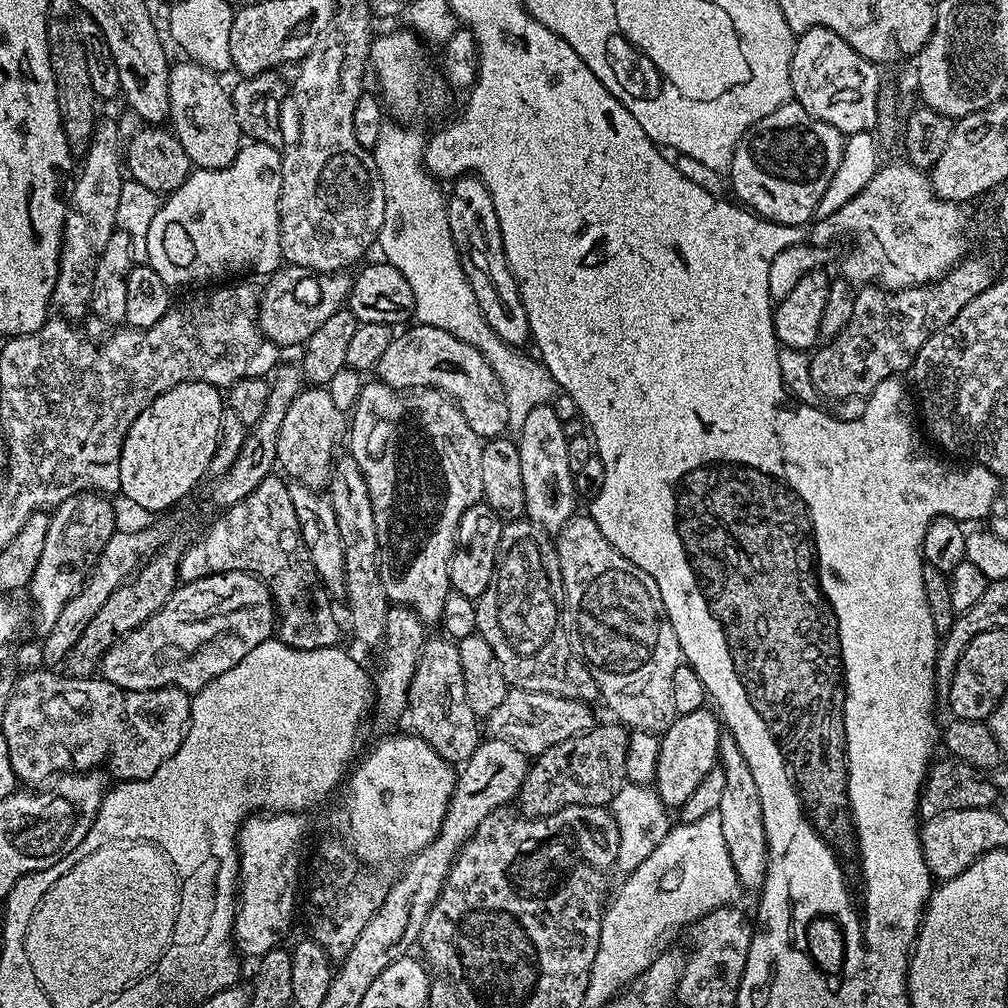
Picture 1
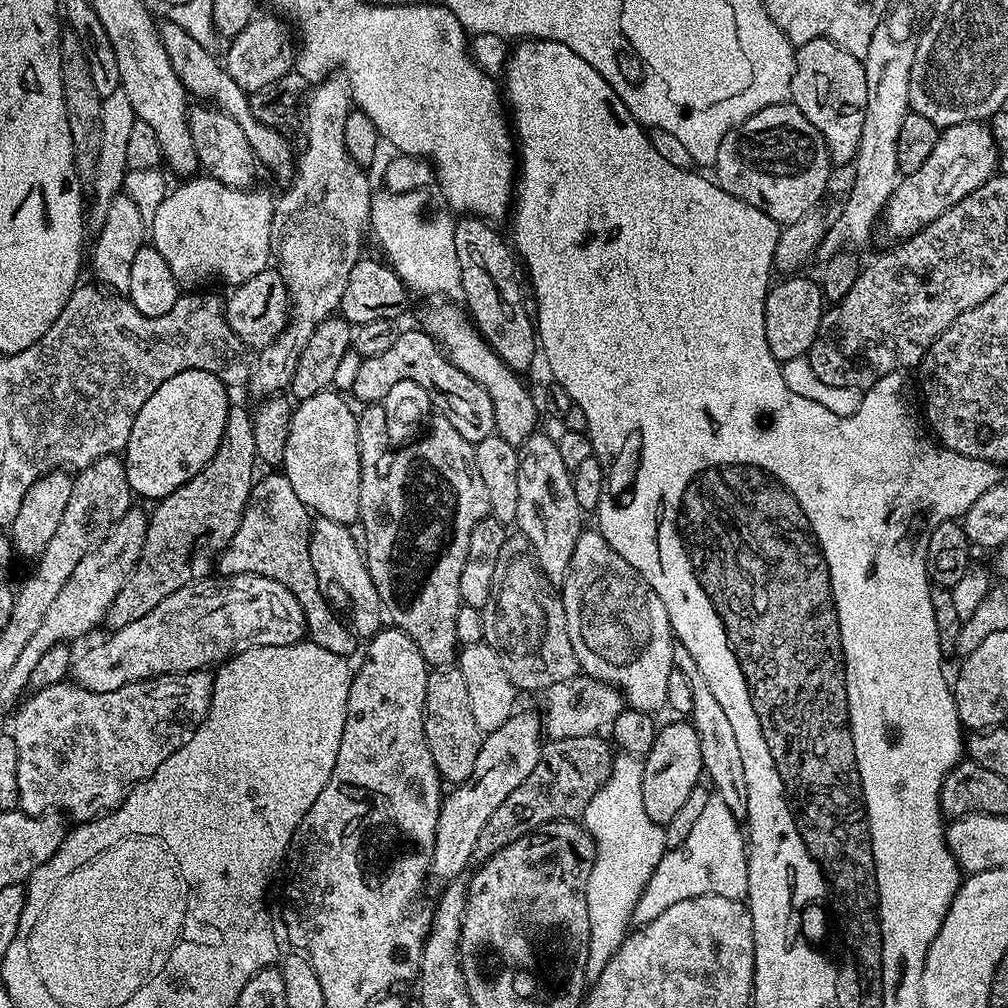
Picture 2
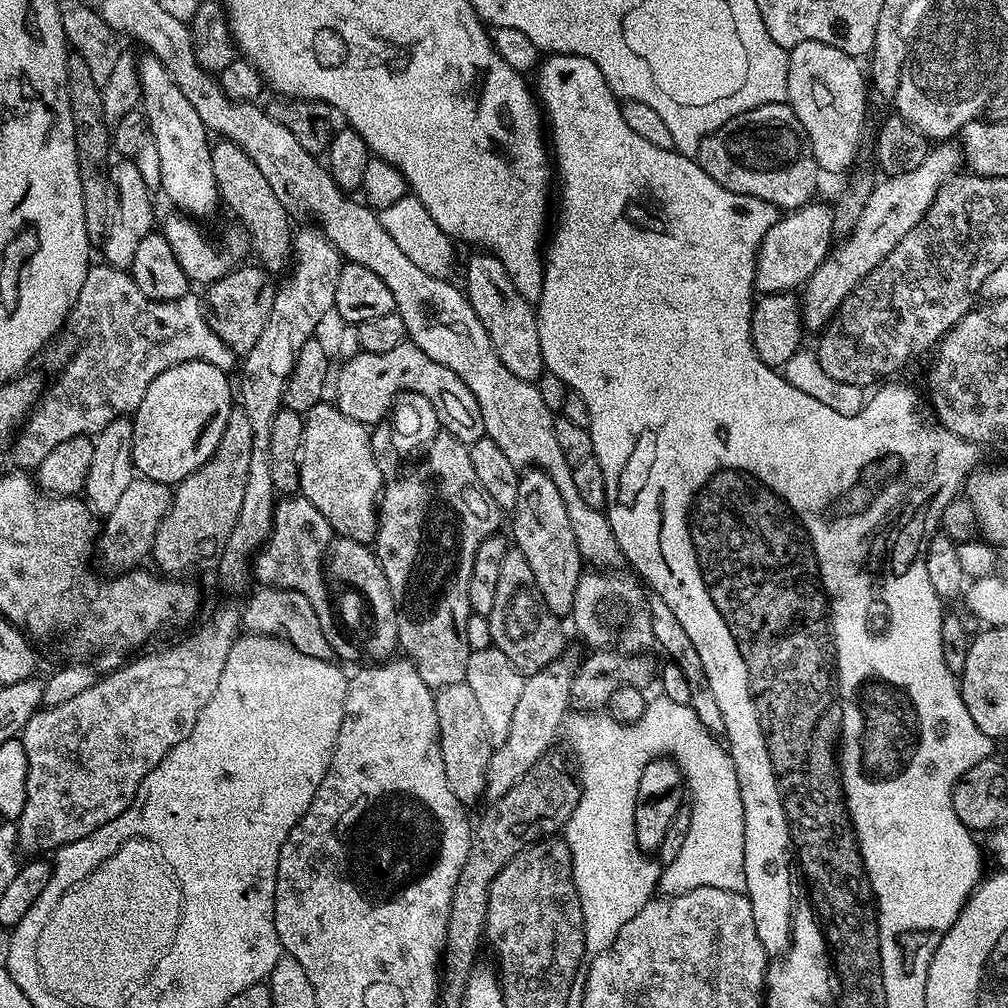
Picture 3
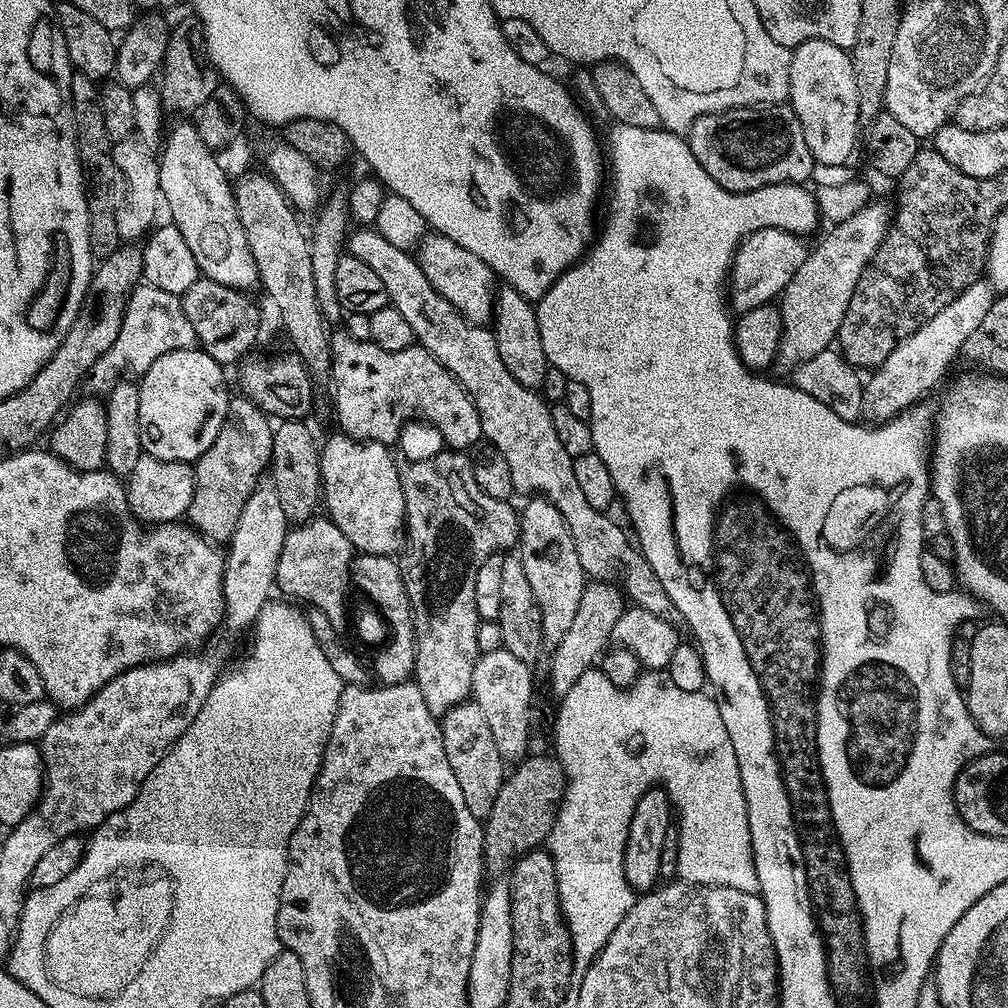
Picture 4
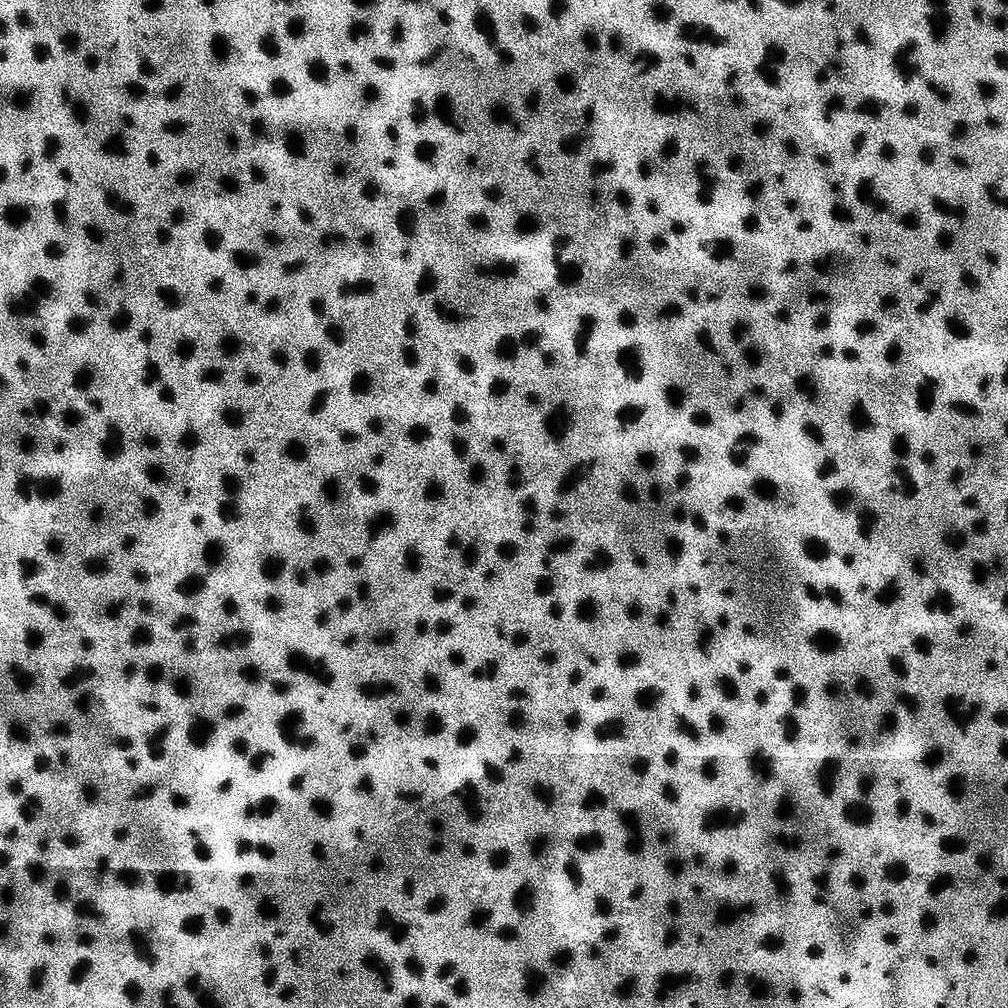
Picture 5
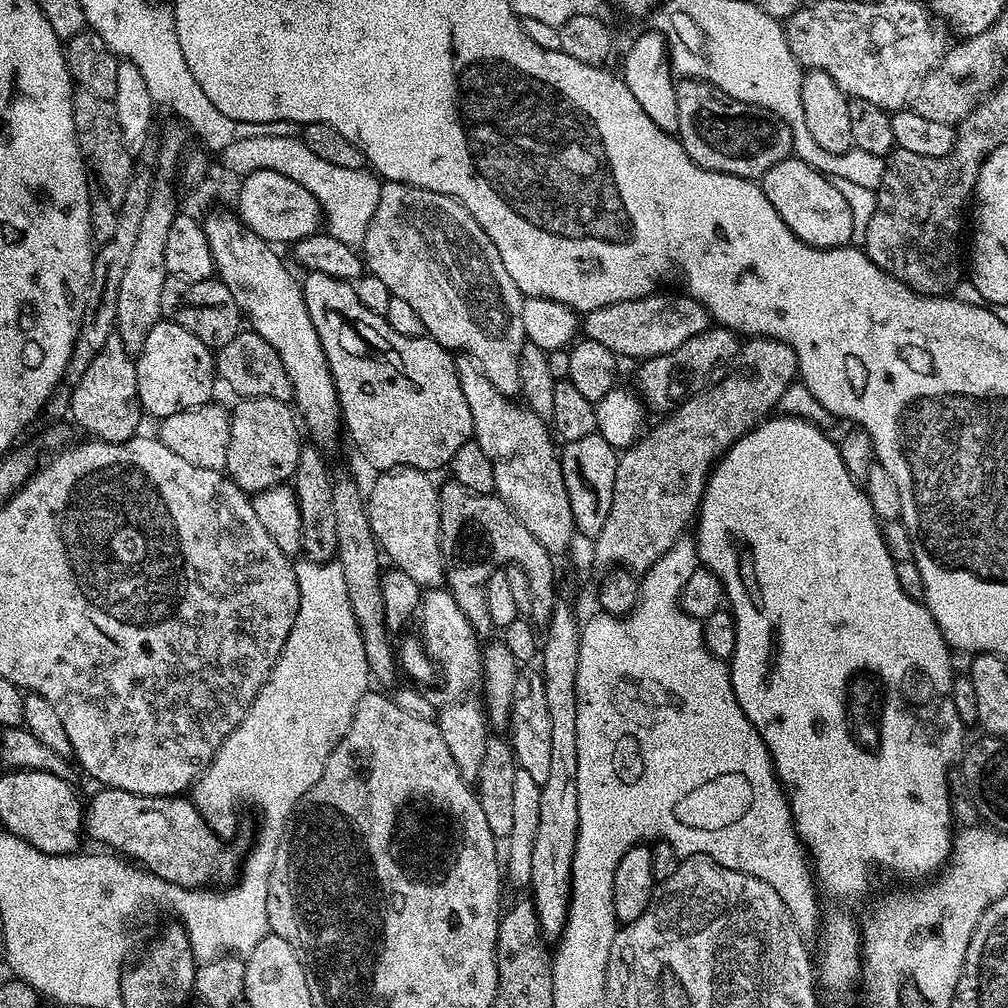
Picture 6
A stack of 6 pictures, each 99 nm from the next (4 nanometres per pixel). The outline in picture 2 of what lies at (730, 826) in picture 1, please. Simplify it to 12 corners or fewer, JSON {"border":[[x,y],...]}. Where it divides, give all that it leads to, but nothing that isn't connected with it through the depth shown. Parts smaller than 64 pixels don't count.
{"border":[[676,642],[703,775],[730,814],[747,817],[746,770],[726,710],[698,662]]}

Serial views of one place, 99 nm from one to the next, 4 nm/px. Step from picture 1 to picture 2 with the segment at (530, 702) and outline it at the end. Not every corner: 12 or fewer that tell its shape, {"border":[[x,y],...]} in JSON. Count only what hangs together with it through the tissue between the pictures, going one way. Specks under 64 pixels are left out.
{"border":[[583,674],[550,686],[542,728],[554,740],[611,729],[626,707]]}

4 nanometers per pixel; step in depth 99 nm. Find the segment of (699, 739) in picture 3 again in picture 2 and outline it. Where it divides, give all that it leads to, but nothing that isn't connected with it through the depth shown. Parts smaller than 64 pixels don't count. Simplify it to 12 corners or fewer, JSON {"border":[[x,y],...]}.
{"border":[[617,755],[582,817],[596,843],[584,979],[606,970],[653,870],[643,763]]}

